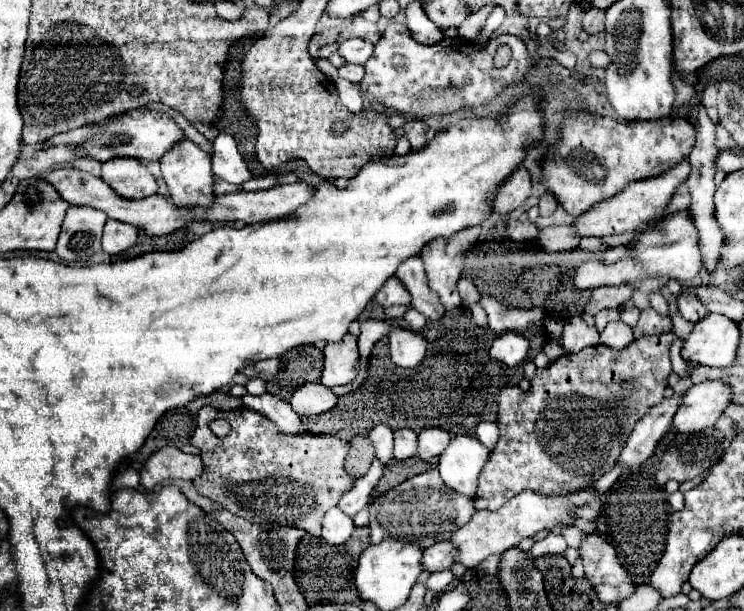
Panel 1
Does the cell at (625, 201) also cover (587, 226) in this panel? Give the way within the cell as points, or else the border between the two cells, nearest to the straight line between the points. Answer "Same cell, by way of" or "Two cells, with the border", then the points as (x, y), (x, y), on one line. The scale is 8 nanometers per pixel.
Same cell, by way of (605, 212)

